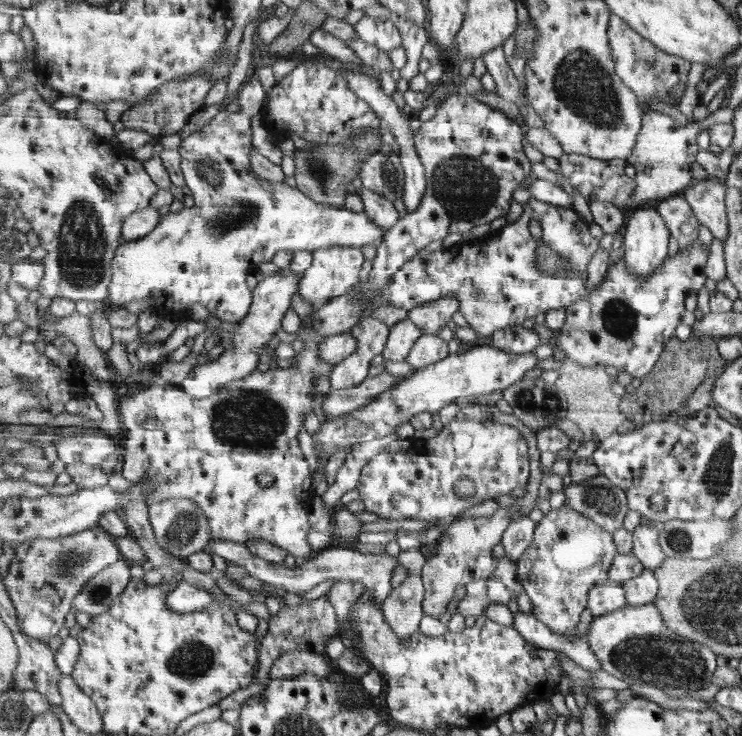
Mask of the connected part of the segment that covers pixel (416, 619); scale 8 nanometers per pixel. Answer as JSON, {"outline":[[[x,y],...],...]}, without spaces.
{"outline":[[[423,573],[407,578],[403,584],[392,589],[383,602],[385,620],[397,632],[399,638],[412,638],[423,622],[426,588]]]}

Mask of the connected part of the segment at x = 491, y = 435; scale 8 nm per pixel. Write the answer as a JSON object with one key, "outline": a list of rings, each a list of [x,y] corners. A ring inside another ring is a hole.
{"outline":[[[460,416],[431,440],[413,438],[409,442],[423,442],[423,452],[380,452],[374,454],[362,469],[358,491],[365,510],[381,519],[421,520],[436,525],[448,524],[460,518],[473,506],[495,500],[499,494],[509,494],[527,486],[531,478],[529,442],[513,426],[497,424],[493,420],[481,423]],[[469,477],[475,481],[475,494],[461,498],[456,494],[456,481]]]}

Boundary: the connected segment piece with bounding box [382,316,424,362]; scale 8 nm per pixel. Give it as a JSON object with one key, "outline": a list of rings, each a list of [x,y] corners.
{"outline":[[[409,316],[391,328],[392,332],[382,356],[385,360],[393,362],[405,361],[409,358],[413,346],[424,335],[424,330]]]}

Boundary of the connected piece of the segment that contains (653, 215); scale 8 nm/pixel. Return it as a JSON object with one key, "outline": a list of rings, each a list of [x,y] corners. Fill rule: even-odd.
{"outline":[[[649,203],[630,211],[626,226],[623,230],[625,244],[621,252],[627,267],[631,273],[639,277],[649,277],[651,273],[657,272],[664,264],[667,254],[669,254],[669,240],[671,231],[665,224],[663,215],[657,211],[657,203]]]}

